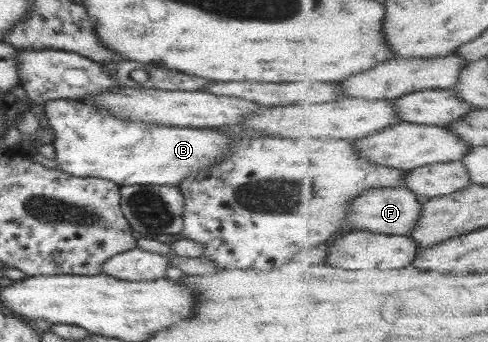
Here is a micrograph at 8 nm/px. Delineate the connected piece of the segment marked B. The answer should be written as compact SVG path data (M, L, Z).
M47 100L44 116L53 131L55 168L78 178L100 178L121 186L178 186L185 176L214 164L234 139L206 128L132 123L78 100Z

